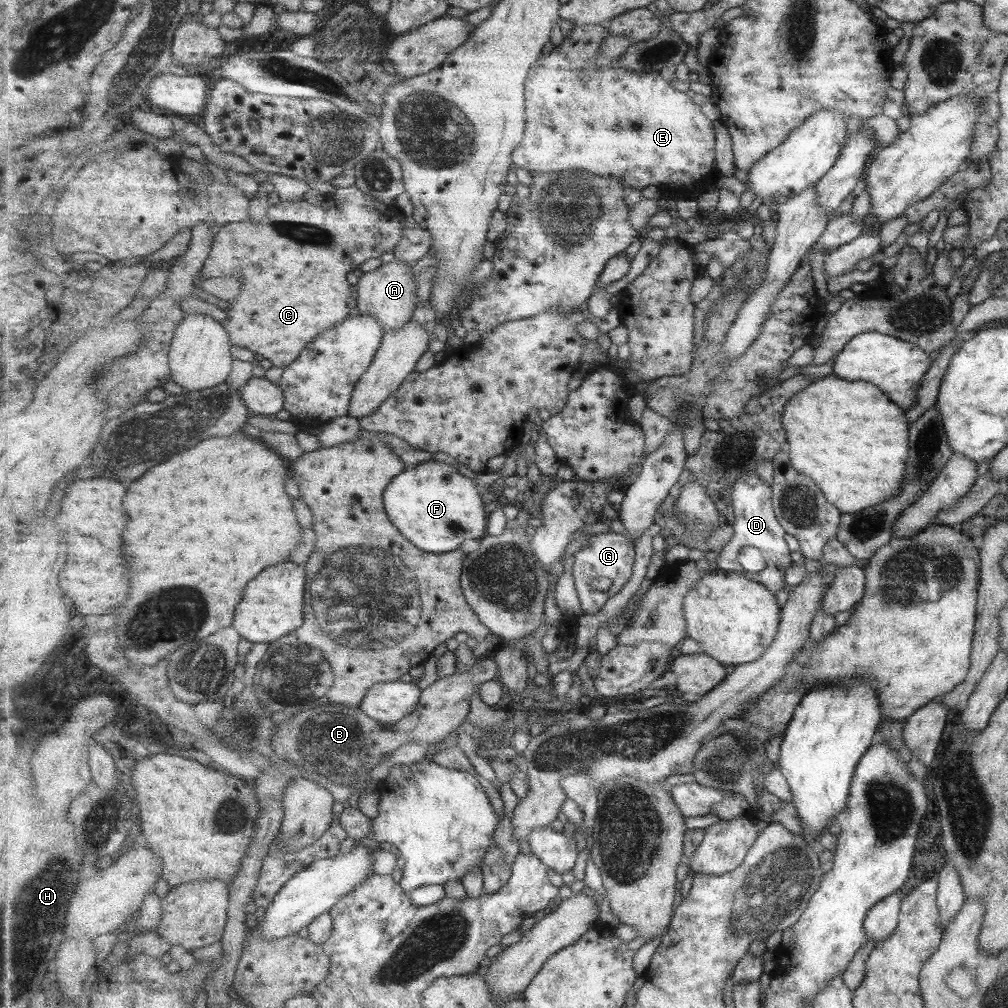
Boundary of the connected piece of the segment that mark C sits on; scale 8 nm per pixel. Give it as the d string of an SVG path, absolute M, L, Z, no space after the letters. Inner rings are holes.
M356 184L351 187L323 187L323 203L320 206L307 203L304 199L297 202L288 202L281 200L276 205L271 205L268 213L259 221L247 220L238 223L229 223L219 228L212 251L209 258L206 260L202 272L200 273L201 280L211 277L233 276L242 283L240 293L233 299L228 301L230 309L225 310L228 315L228 321L222 325L230 333L230 339L233 345L248 348L253 353L261 354L264 358L269 360L273 366L279 368L288 367L294 360L297 360L302 354L302 350L316 338L321 335L326 328L334 327L341 324L346 319L349 319L356 312L349 308L351 300L351 284L347 280L347 274L351 270L359 269L363 262L367 262L370 258L379 258L385 252L395 250L397 244L401 242L403 229L407 224L409 217L405 216L401 209L394 204L385 204L371 196L371 193L363 192Z

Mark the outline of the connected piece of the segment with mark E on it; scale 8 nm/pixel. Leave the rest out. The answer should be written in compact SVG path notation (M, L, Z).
M573 26L569 38L543 56L531 69L526 83L526 135L514 150L513 164L527 172L565 172L587 170L623 180L627 188L683 184L697 193L713 185L715 163L715 130L711 120L703 114L689 94L671 86L660 72L635 74L621 68L621 56L607 66L597 66L601 45L607 41L608 26Z

